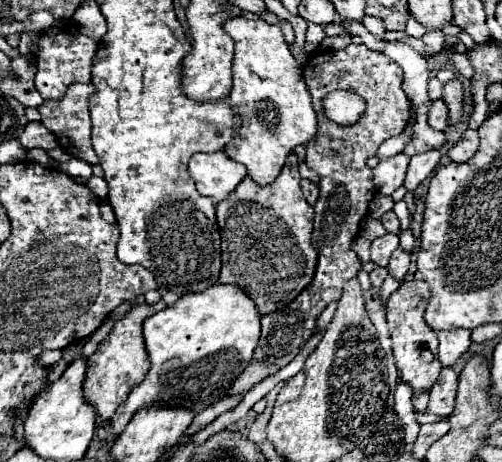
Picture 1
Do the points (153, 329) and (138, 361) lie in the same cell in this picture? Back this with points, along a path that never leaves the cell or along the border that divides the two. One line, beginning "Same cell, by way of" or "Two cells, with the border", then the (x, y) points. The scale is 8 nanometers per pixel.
Two cells, with the border (134, 389), (136, 385), (139, 385), (146, 378), (147, 372), (151, 367), (146, 342), (143, 338), (143, 324), (148, 317), (155, 313)

